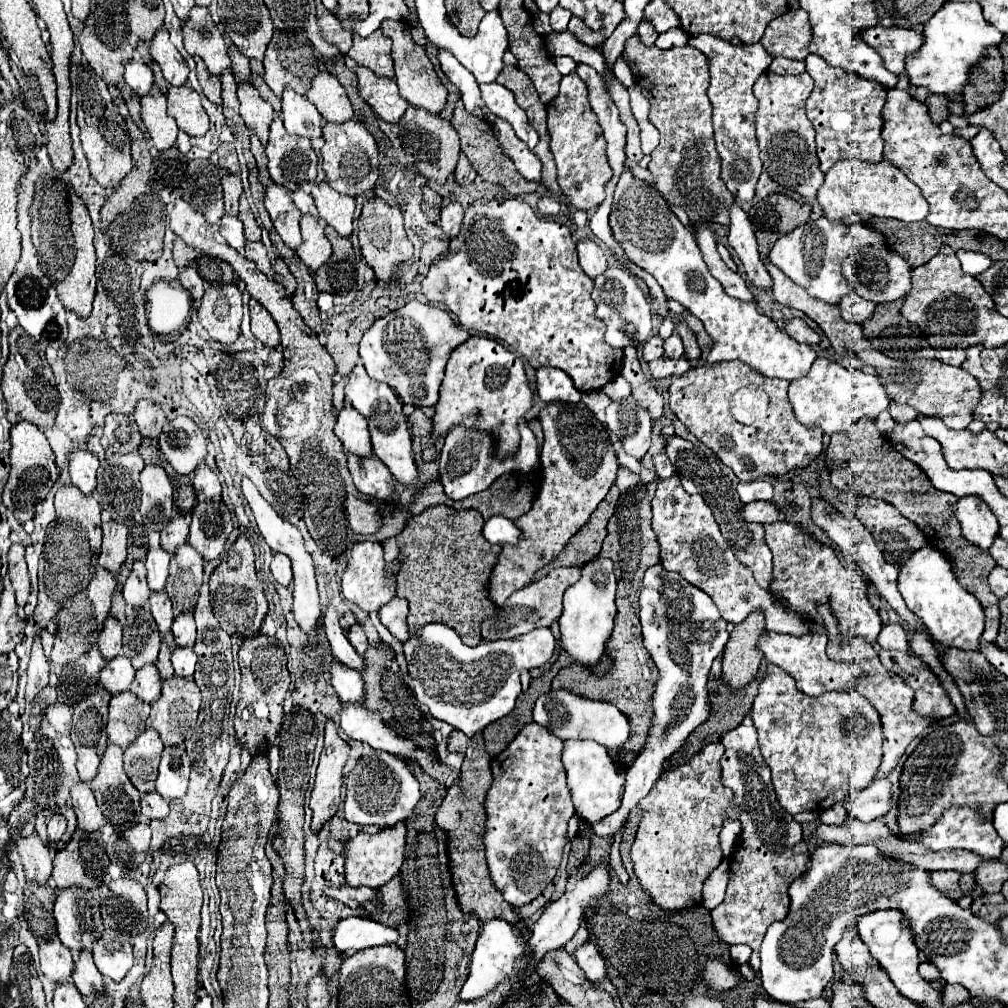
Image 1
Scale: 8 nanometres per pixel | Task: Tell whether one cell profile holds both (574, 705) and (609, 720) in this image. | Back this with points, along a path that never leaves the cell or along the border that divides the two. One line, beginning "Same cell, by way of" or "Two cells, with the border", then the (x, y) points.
Same cell, by way of (592, 716)

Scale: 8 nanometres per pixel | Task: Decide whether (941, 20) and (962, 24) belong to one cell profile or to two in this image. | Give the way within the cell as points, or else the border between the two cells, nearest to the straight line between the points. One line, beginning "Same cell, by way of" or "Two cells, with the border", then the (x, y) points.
Same cell, by way of (947, 27)

